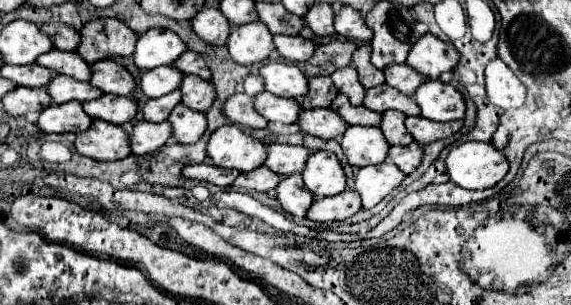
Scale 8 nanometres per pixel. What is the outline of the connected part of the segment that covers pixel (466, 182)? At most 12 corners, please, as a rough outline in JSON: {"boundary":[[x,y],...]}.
{"boundary":[[490,143],[450,149],[446,173],[462,189],[488,189],[508,173]]}

